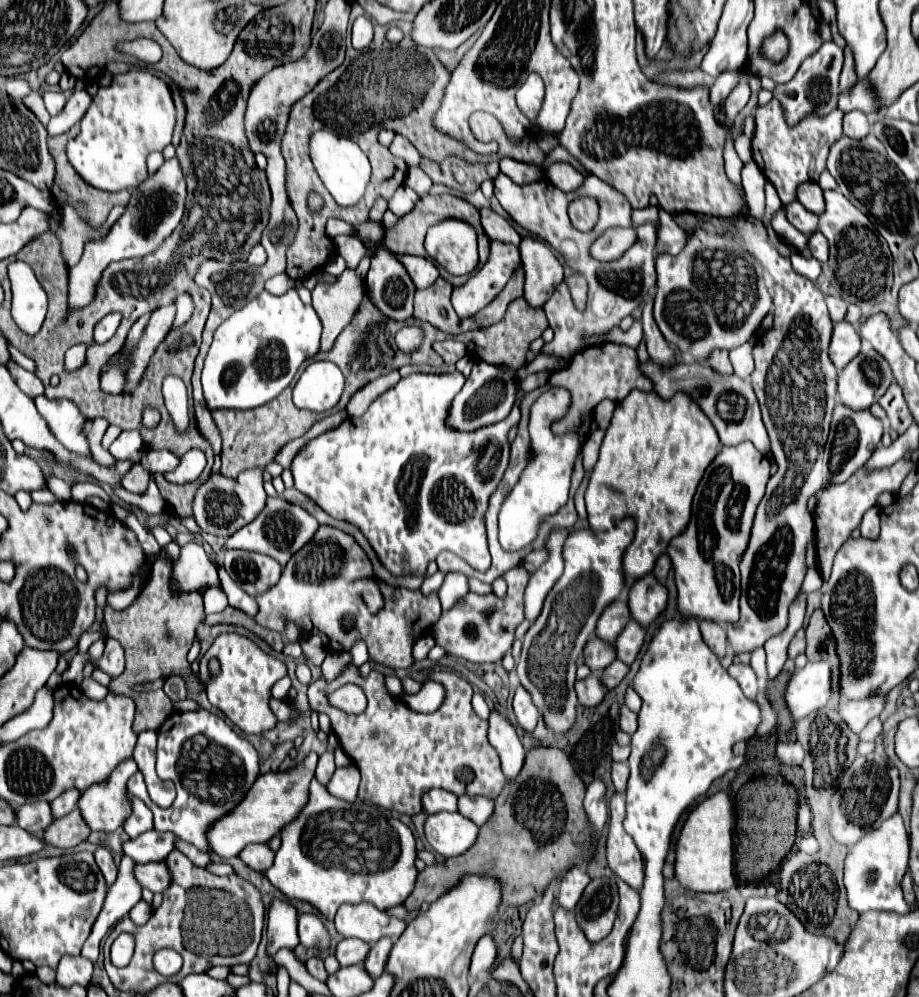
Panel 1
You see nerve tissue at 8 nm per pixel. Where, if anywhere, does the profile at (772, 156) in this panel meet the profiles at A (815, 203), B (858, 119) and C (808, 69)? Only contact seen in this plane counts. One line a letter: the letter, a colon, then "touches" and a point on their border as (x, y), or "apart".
A: touches (802, 183)
B: touches (842, 123)
C: touches (801, 120)

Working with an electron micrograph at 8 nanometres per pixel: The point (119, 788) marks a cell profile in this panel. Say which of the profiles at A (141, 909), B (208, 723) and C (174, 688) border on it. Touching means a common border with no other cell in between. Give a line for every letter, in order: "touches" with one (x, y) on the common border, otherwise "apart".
A: apart
B: touches (129, 778)
C: apart

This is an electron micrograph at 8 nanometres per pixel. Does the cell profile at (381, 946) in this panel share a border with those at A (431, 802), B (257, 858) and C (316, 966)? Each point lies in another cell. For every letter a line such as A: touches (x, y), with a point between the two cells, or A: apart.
A: apart
B: apart
C: apart

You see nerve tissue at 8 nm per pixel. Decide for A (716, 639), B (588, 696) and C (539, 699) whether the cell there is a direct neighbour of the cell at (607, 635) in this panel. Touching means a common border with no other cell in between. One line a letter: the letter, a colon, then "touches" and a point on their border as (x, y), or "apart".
A: apart
B: apart
C: touches (602, 611)

